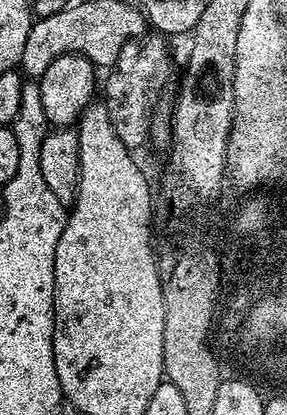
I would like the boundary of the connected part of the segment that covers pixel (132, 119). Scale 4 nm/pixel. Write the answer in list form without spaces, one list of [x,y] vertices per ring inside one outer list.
[[[160,35],[127,41],[116,56],[116,64],[107,70],[108,78],[102,81],[102,104],[108,112],[108,122],[110,127],[114,127],[118,139],[122,139],[130,151],[137,151],[150,141],[150,120],[154,115],[152,104],[160,93],[160,84],[164,81],[164,64],[168,61],[168,45],[164,41],[167,40]]]

